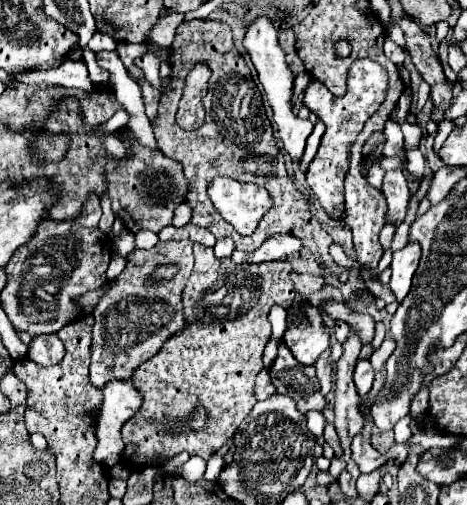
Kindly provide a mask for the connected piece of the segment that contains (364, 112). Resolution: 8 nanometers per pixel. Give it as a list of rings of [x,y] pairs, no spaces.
[[[359,59],[351,65],[351,77],[347,79],[347,93],[343,97],[335,97],[321,81],[311,79],[303,103],[319,115],[319,119],[327,125],[327,131],[321,139],[319,151],[315,159],[307,167],[307,185],[311,187],[313,195],[321,203],[321,207],[331,215],[331,217],[343,217],[345,201],[343,201],[343,177],[349,167],[349,147],[355,141],[357,133],[363,129],[365,121],[377,111],[377,107],[385,99],[385,89],[387,89],[387,73],[385,69],[369,59]]]

